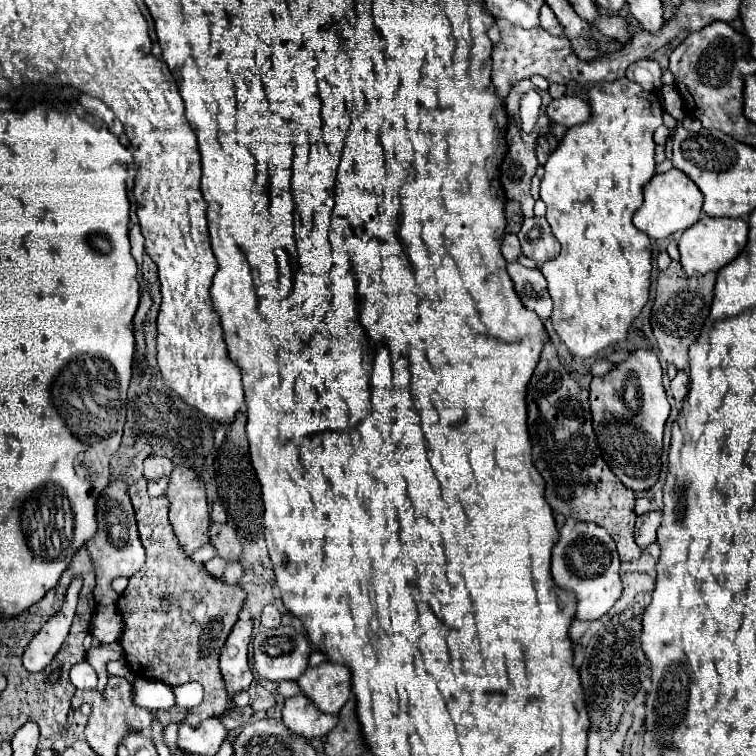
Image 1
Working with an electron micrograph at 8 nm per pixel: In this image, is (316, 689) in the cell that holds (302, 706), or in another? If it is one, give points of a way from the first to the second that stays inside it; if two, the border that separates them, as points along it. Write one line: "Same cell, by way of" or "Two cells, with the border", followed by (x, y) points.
Two cells, with the border (301, 692), (304, 695), (306, 695), (306, 697), (309, 697), (314, 702), (314, 705), (317, 705), (318, 709), (321, 709), (324, 713), (339, 714)

